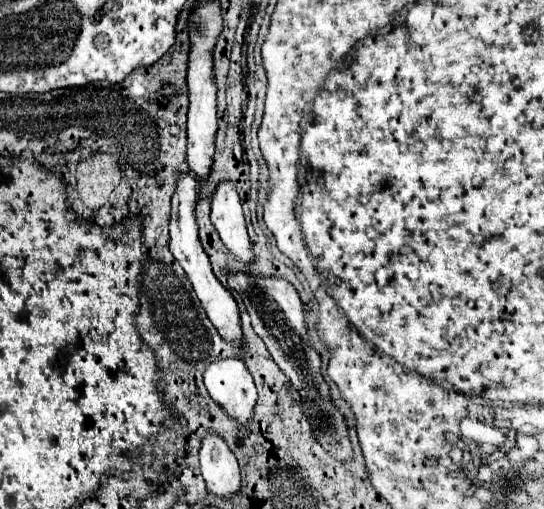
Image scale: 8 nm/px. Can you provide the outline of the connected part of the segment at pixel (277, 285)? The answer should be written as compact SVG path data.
M248 274L228 276L228 286L236 290L246 306L246 312L252 318L254 332L264 340L268 352L280 370L288 376L290 384L298 390L302 398L302 412L310 420L314 436L318 444L336 460L350 462L354 458L354 450L350 446L348 428L344 412L338 410L330 398L330 386L320 374L320 354L312 346L308 338L306 326L306 306L298 298L294 286L282 278L258 278Z

